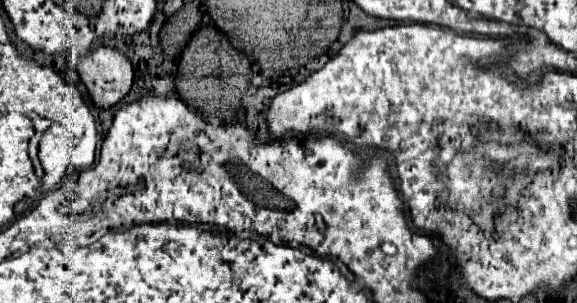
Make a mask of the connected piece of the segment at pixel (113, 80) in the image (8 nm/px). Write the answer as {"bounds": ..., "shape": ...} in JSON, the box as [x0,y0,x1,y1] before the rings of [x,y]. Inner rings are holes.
{"bounds":[76,48,132,106],"shape":[[[94,48],[84,58],[78,58],[76,70],[89,96],[104,94],[104,104],[108,106],[118,104],[132,88],[132,64],[122,52],[112,48]]]}

